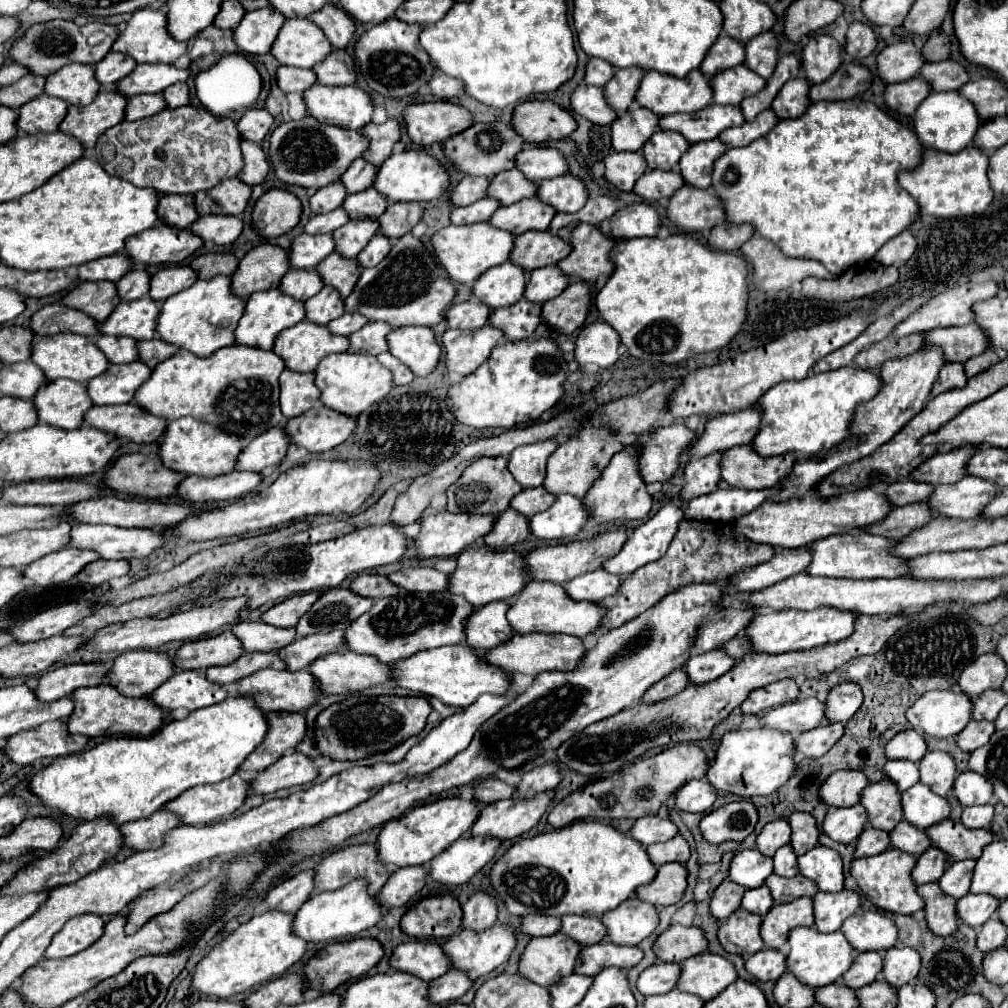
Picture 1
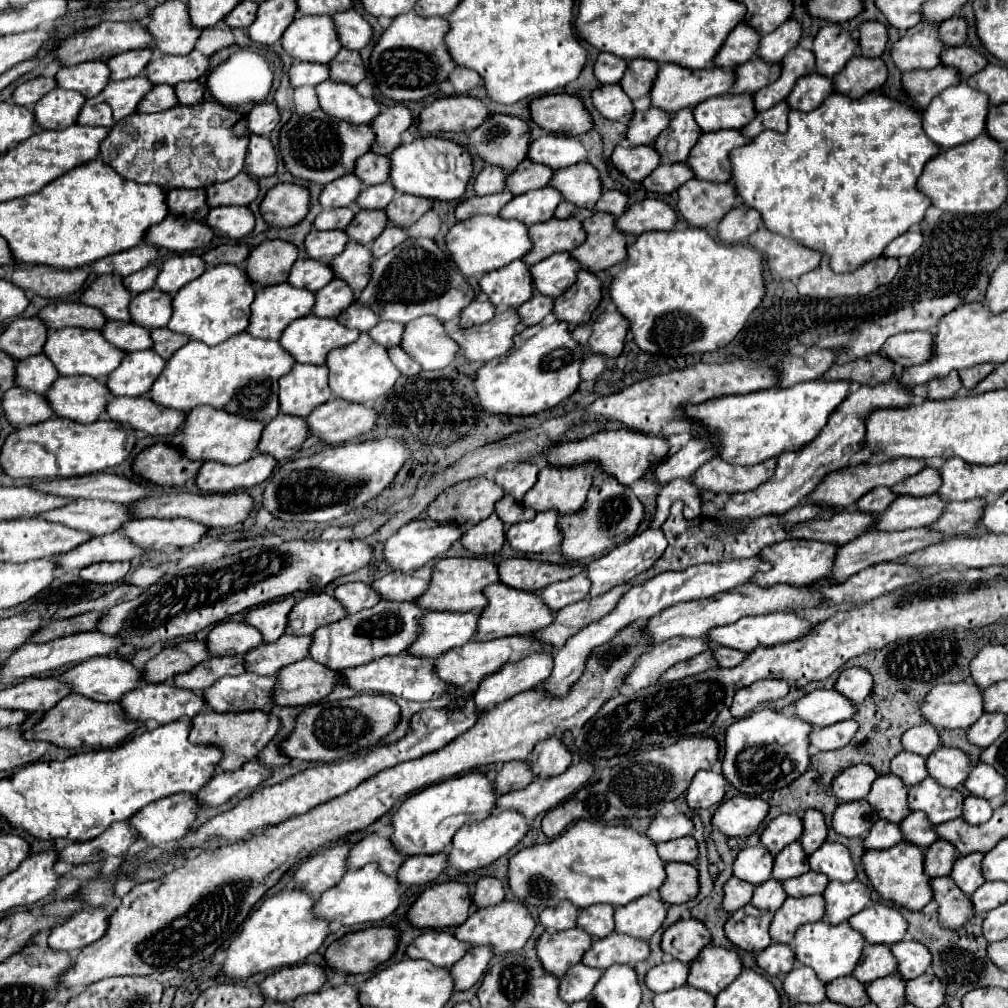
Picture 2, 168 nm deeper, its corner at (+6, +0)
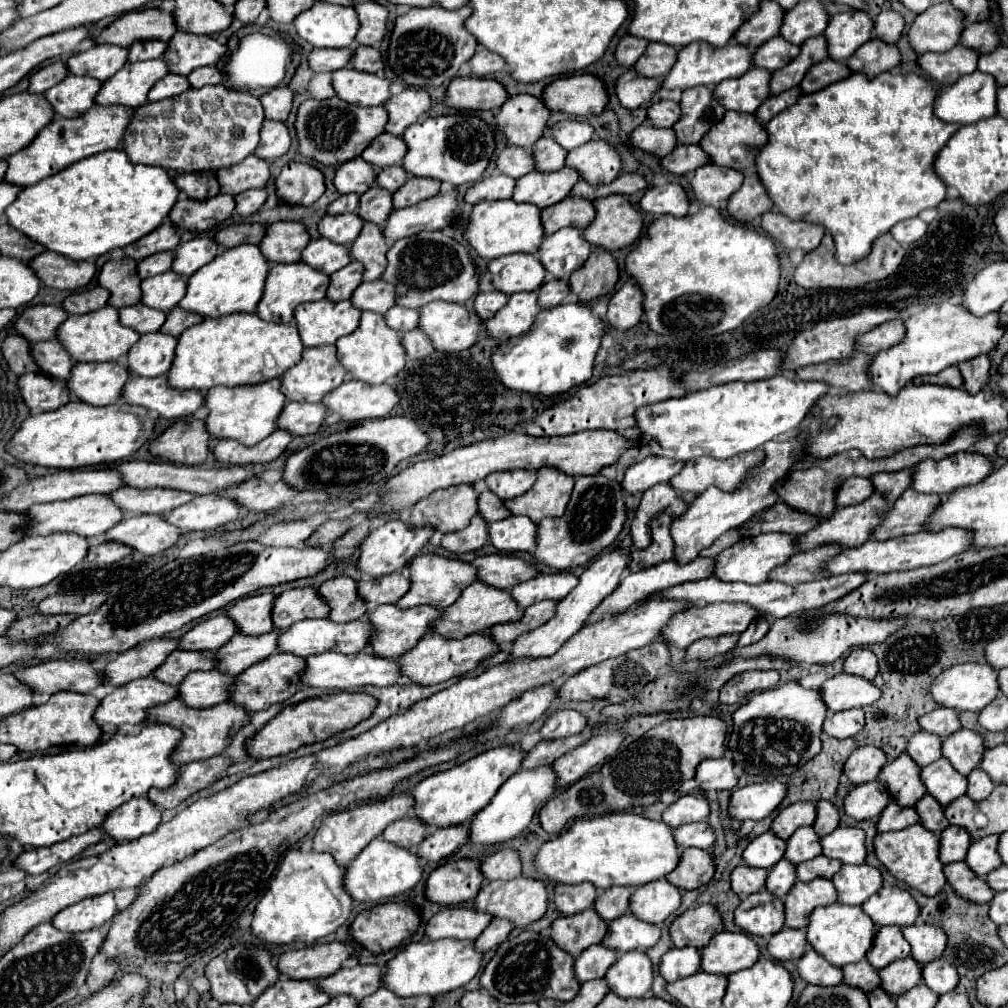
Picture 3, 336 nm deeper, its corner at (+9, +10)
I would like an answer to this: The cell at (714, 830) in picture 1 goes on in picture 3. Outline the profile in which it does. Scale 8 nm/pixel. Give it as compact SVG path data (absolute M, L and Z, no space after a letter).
M773 780L761 784L749 784L733 792L729 812L739 820L763 820L767 818L787 796L787 786Z

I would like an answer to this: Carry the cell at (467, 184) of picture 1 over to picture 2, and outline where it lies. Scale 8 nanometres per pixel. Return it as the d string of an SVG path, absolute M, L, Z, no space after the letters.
M486 166L472 182L476 196L488 196L504 190L504 178L508 176L506 170L500 170L496 166Z

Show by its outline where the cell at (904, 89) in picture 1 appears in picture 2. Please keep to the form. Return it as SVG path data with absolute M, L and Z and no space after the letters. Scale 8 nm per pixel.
M936 66L932 70L916 70L902 74L902 90L910 100L914 100L914 106L924 110L928 102L940 94L944 88L954 86L960 82L960 76L956 70L946 66Z

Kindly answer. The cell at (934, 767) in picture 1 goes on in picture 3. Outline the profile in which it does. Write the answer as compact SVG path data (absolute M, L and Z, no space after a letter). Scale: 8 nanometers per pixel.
M961 728L961 732L955 732L953 736L947 736L943 740L943 756L951 760L951 764L961 774L969 774L971 770L975 770L985 750L987 748L983 744L983 736L965 728Z

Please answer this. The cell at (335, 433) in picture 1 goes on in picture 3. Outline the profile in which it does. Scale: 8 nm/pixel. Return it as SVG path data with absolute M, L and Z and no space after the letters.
M347 380L345 384L341 384L341 388L335 388L323 400L329 412L341 414L345 422L385 418L397 402L399 396L393 386L389 384L373 386L361 380Z

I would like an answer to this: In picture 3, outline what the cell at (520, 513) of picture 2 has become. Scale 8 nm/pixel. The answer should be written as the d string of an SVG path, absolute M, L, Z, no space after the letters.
M483 490L477 498L477 512L485 522L497 522L509 516L509 510L503 506L503 500L493 496L493 492Z

